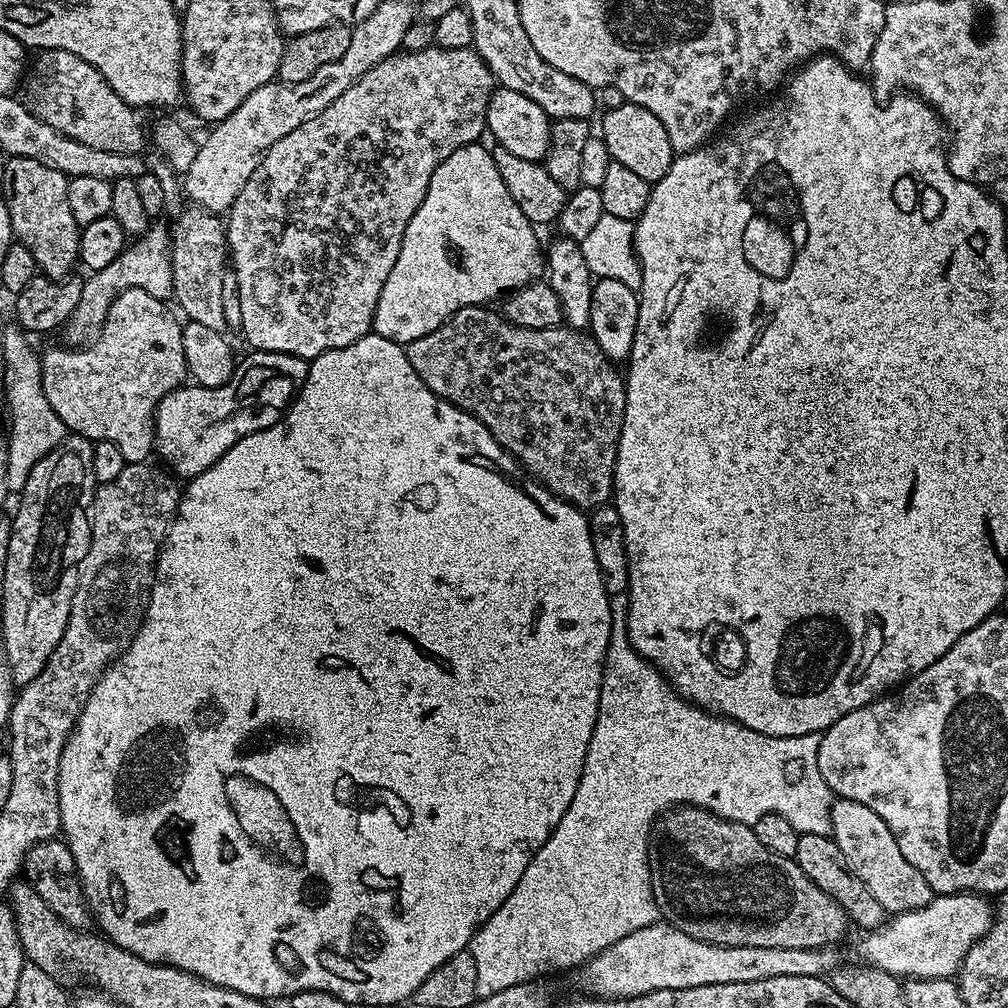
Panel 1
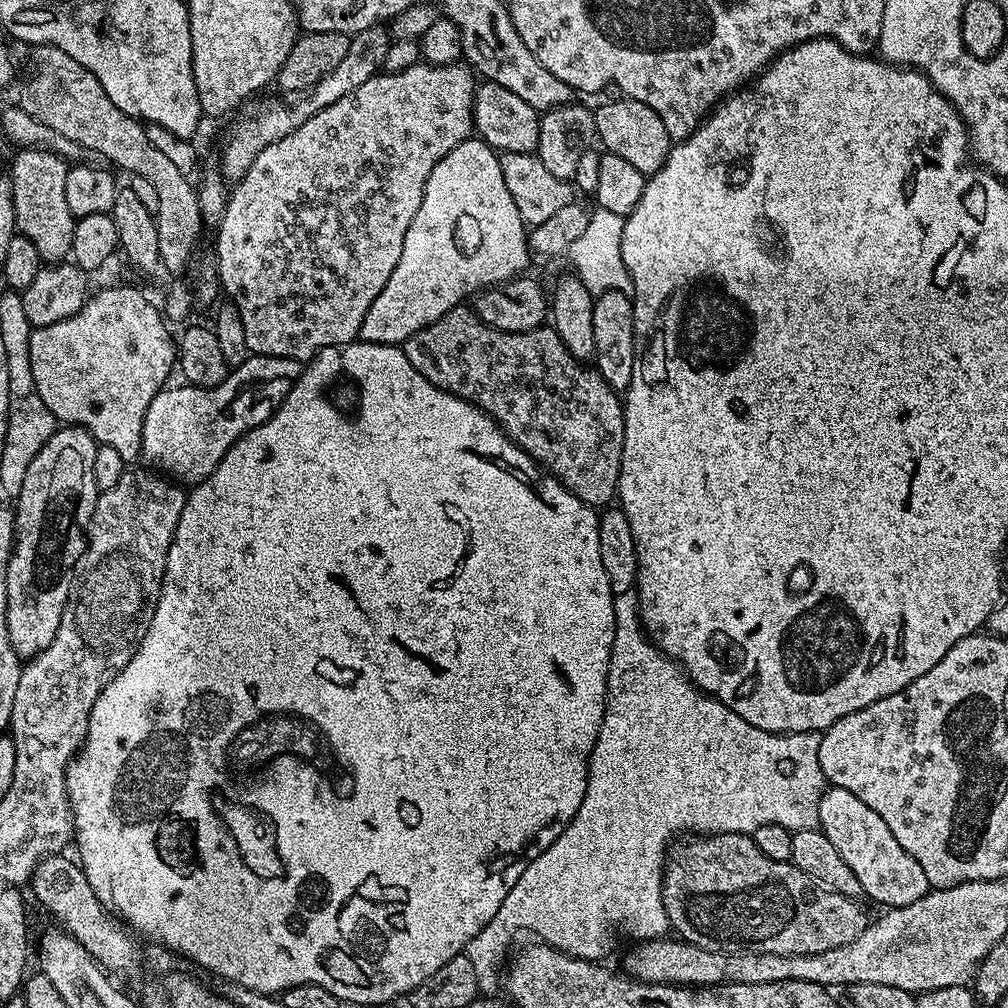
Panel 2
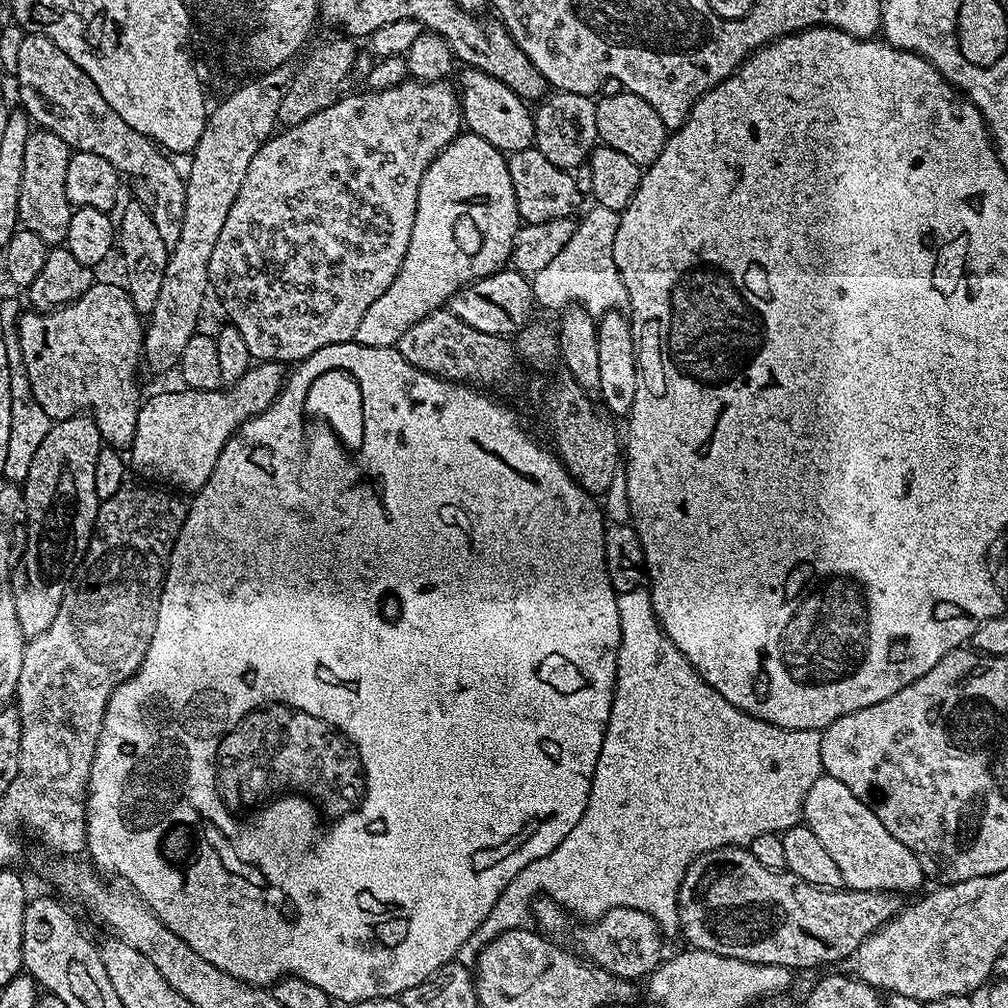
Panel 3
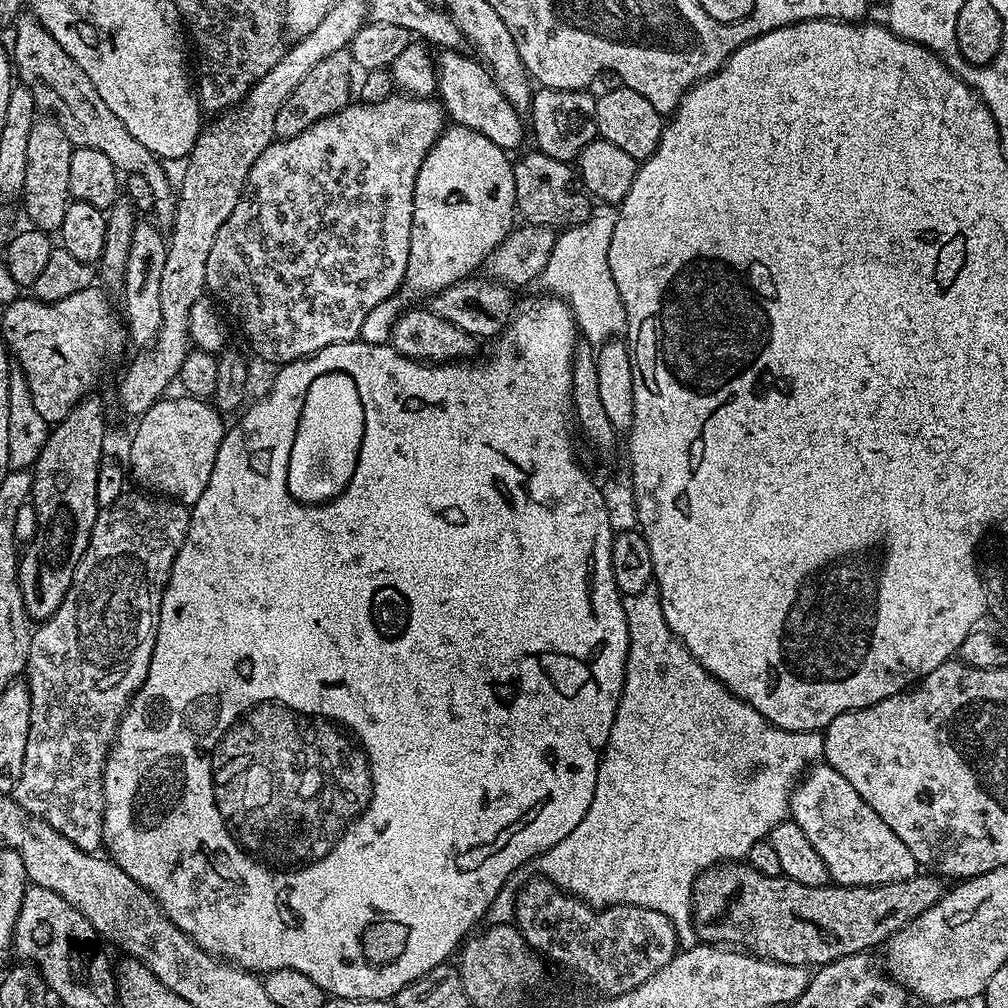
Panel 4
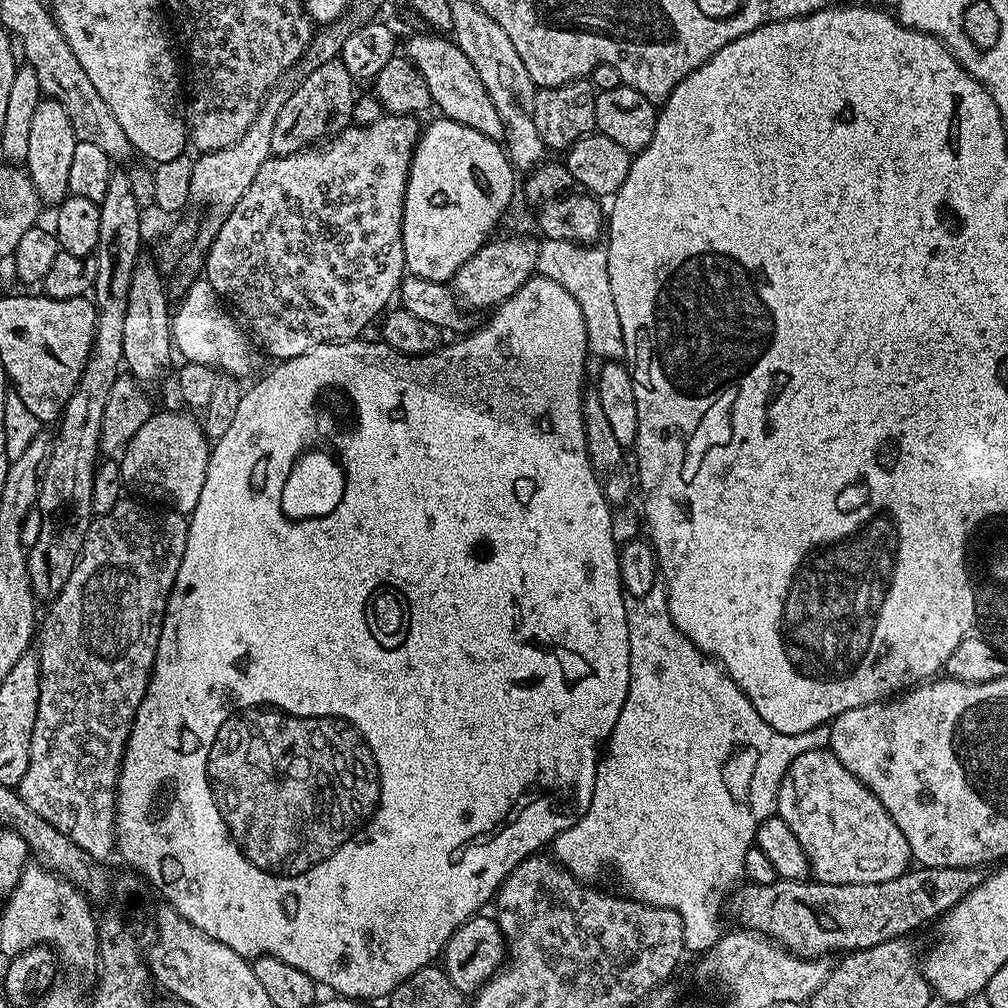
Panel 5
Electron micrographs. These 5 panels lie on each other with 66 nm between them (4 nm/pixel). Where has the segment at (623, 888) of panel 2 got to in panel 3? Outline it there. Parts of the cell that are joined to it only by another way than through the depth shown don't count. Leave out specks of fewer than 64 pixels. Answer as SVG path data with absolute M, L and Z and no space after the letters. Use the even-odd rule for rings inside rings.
M641 586L629 592L619 593L616 601L618 602L618 626L620 627L616 685L610 706L610 722L606 726L606 734L602 738L602 750L598 754L598 766L594 770L592 789L590 790L590 798L586 802L586 810L582 814L582 818L578 818L578 826L574 826L574 830L570 830L570 834L566 834L566 838L562 838L562 842L558 842L558 846L554 846L554 850L550 850L550 854L530 862L530 866L523 868L510 882L510 886L506 886L506 890L502 890L502 894L498 894L498 902L494 902L494 910L490 910L490 914L486 914L486 922L482 922L482 926L478 926L478 930L474 930L474 934L470 934L470 938L466 938L466 942L462 942L462 950L458 957L462 964L475 965L480 951L494 938L498 938L498 934L511 928L521 927L527 921L524 920L527 916L529 919L530 909L539 896L553 900L555 904L560 905L565 913L571 914L573 917L575 917L574 915L585 916L583 919L588 922L600 919L601 916L615 908L638 910L645 912L654 920L660 928L661 937L668 938L668 936L677 935L680 932L680 919L678 918L676 899L682 878L692 861L698 856L704 856L707 852L713 852L719 848L748 846L756 835L782 834L787 828L793 828L795 824L801 823L806 794L810 790L810 786L814 786L814 782L822 774L822 735L817 729L779 728L770 722L754 718L750 714L738 710L738 706L726 702L726 698L722 698L722 694L718 694L718 690L710 687L696 673L694 666L690 666L690 662L680 653L678 646L674 646L674 642L670 642L670 638L656 620L656 615L652 609L652 594L647 587Z

